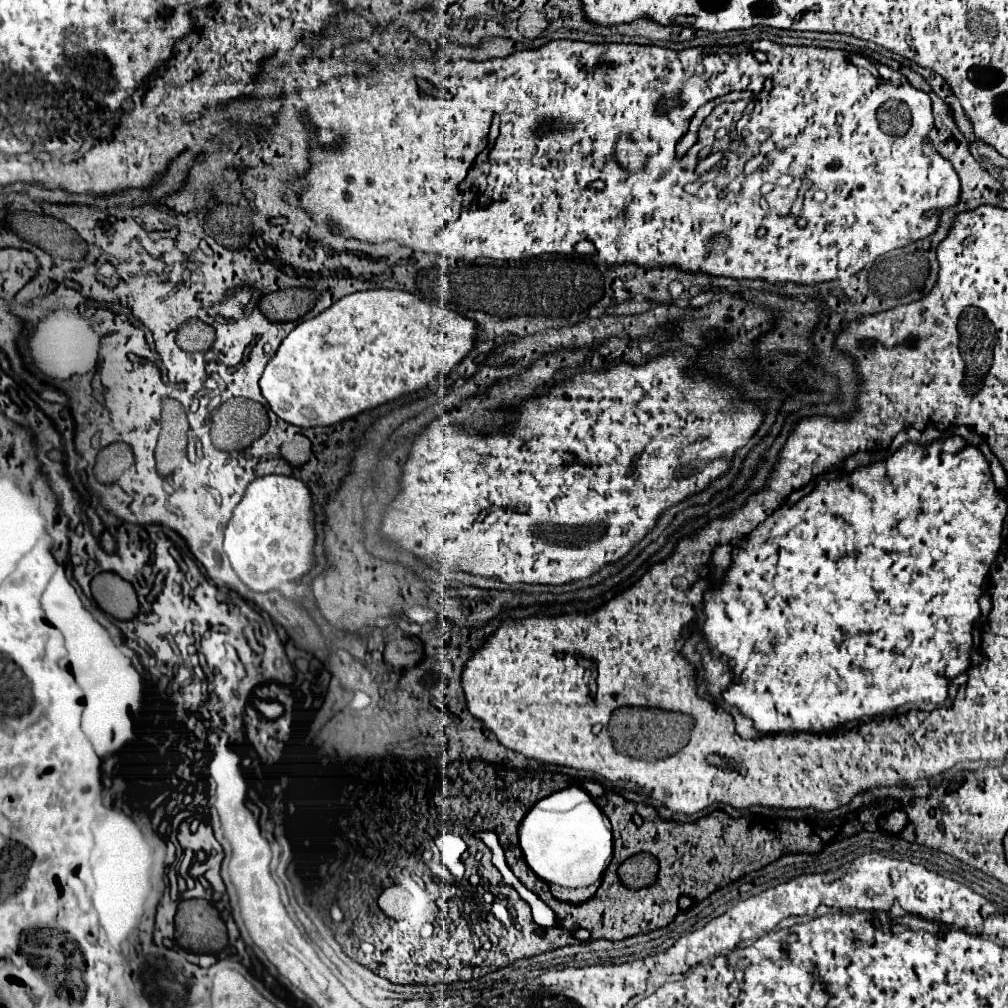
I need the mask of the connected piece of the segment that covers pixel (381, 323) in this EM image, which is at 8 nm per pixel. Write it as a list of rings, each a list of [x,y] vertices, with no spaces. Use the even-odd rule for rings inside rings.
[[[356,291],[338,299],[320,315],[298,323],[288,333],[288,337],[278,347],[274,359],[264,369],[260,389],[270,409],[286,423],[298,427],[334,425],[366,409],[398,399],[408,391],[438,381],[440,373],[450,373],[466,357],[466,353],[474,347],[474,337],[474,321],[438,305],[424,303],[408,291]]]

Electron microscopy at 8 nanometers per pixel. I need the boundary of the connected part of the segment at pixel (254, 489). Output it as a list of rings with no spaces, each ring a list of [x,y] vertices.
[[[266,475],[256,477],[242,497],[242,501],[234,507],[232,517],[224,531],[224,551],[232,563],[232,569],[238,577],[258,593],[266,593],[274,589],[276,583],[292,583],[300,579],[312,565],[314,565],[314,513],[312,513],[312,499],[308,487],[286,475]]]

